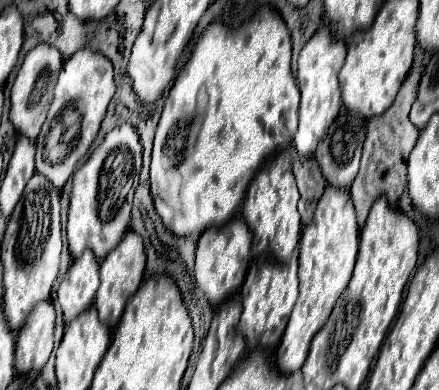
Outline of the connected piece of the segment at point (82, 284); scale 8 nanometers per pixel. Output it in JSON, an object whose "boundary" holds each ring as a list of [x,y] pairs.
{"boundary":[[[83,253],[83,257],[71,263],[65,279],[59,283],[57,289],[65,323],[73,321],[79,313],[91,307],[97,289],[99,289],[99,261],[95,261],[91,253]]]}

